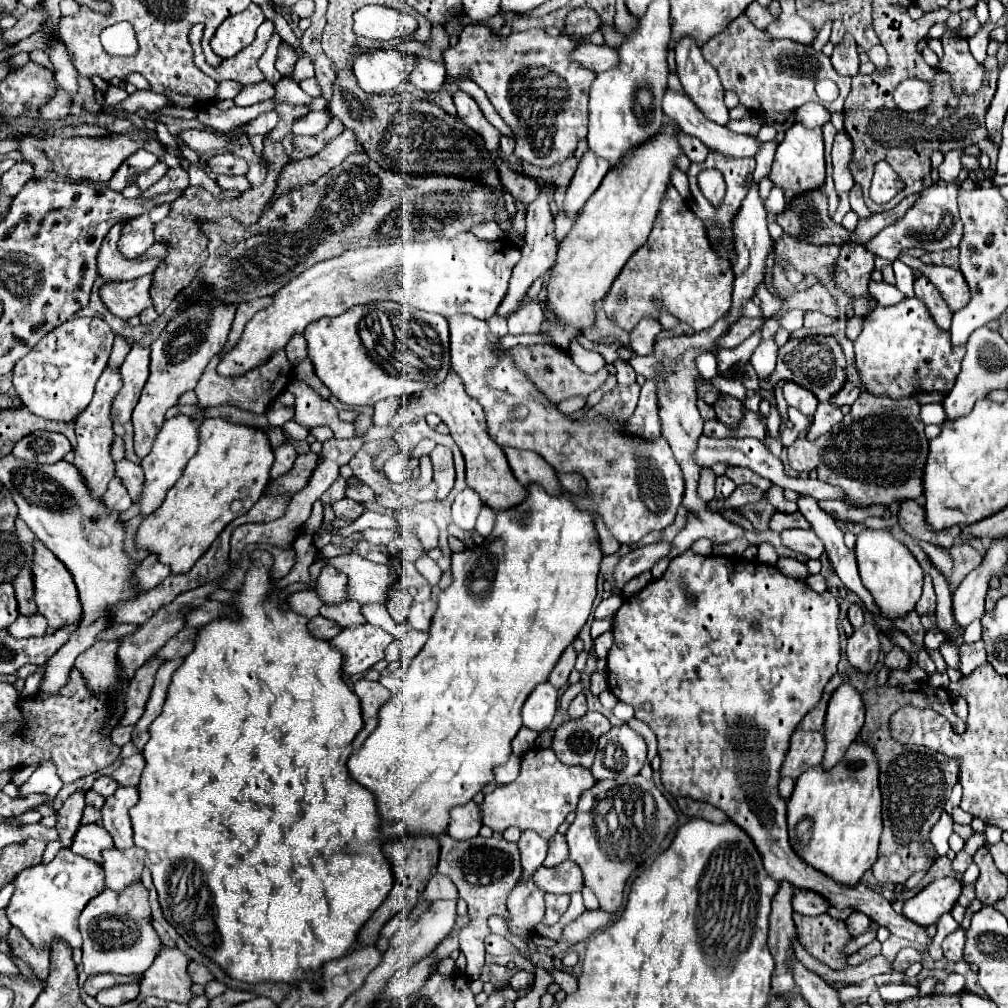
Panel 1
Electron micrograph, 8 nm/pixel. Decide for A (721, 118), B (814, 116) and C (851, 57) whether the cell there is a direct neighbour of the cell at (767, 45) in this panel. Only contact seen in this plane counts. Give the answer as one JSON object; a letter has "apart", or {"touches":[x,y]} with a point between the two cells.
{"A":{"touches":[712,67]},"B":{"touches":[806,103]},"C":{"touches":[836,70]}}

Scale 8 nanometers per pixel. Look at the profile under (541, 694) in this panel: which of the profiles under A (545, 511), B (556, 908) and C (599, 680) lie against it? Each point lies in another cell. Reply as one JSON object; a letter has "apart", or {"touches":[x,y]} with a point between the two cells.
{"A":{"touches":[526,699]},"B":"apart","C":"apart"}

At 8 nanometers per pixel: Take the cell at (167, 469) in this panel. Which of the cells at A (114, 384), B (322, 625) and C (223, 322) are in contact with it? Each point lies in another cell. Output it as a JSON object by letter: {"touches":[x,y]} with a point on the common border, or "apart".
{"A":"apart","B":"apart","C":{"touches":[154,438]}}

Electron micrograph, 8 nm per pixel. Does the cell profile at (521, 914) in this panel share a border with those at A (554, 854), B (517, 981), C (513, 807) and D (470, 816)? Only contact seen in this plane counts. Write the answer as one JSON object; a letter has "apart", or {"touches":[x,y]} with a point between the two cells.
{"A":"apart","B":"apart","C":"apart","D":"apart"}

